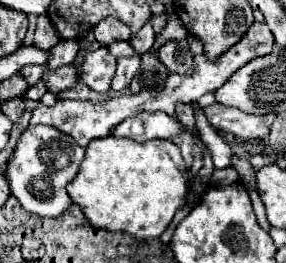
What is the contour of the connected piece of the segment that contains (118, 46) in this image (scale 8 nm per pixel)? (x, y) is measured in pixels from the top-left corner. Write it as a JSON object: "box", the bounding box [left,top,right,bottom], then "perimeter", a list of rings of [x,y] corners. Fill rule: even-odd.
{"box":[108,41,140,57],"perimeter":[[[126,41],[112,43],[108,49],[110,49],[110,53],[112,53],[114,57],[140,57],[140,55],[132,49],[132,45],[130,45],[130,43],[126,43]]]}

